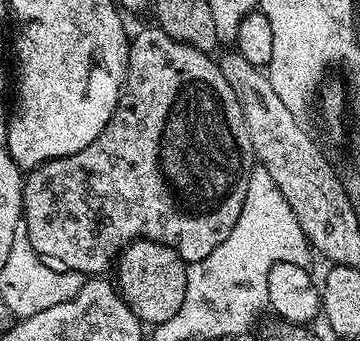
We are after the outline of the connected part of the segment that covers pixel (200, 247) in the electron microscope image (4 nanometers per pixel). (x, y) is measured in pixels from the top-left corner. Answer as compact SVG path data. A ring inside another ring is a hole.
M151 25L146 27L138 36L133 36L130 39L130 65L128 68L128 78L123 86L122 95L118 98L118 108L112 113L112 117L108 121L108 125L104 125L104 129L96 137L96 141L92 141L92 145L88 145L84 149L80 149L80 153L72 153L68 157L60 157L59 159L48 159L36 168L33 168L25 176L22 184L22 218L26 228L26 236L28 241L32 241L32 249L36 249L36 253L42 256L43 259L49 261L51 264L57 265L59 268L67 271L79 271L83 277L98 277L106 270L111 270L112 264L121 255L122 250L125 249L129 243L134 242L135 239L151 239L157 243L163 243L173 249L182 259L185 259L187 264L200 261L204 257L208 257L208 253L212 253L212 249L216 249L216 245L220 245L220 241L224 241L224 237L228 237L228 233L232 233L232 225L236 225L236 221L240 217L240 209L244 205L244 197L248 193L248 181L250 180L251 171L255 170L256 160L252 145L249 143L248 129L245 128L244 117L241 115L240 102L236 101L236 96L232 91L232 87L228 85L224 79L223 73L218 68L217 62L211 58L205 51L197 51L192 45L184 45L180 41L176 41L172 37L168 37L168 33L164 33L161 27Z

